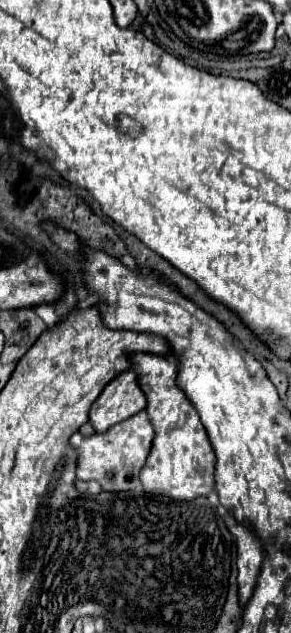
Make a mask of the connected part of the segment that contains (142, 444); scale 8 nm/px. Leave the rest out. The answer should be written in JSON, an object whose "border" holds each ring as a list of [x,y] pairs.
{"border":[[[139,412],[139,414],[119,422],[117,426],[111,426],[103,434],[81,436],[79,432],[75,432],[69,438],[69,444],[77,452],[77,478],[79,480],[97,480],[101,484],[101,488],[107,492],[137,490],[141,486],[139,470],[145,464],[153,436],[155,436],[155,432],[153,432],[153,426],[145,412]]]}

